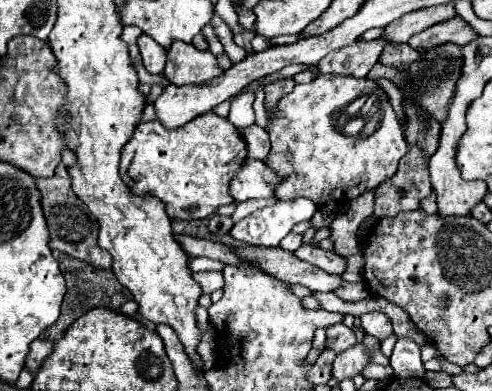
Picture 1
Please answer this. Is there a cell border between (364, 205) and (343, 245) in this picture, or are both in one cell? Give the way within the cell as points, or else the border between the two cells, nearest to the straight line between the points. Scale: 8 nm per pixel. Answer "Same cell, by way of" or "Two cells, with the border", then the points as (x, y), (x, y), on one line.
Same cell, by way of (350, 228)

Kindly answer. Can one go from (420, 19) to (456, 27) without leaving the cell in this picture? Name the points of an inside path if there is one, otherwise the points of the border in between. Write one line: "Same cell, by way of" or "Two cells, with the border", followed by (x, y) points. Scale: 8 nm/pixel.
Two cells, with the border (408, 43), (415, 34), (421, 33), (423, 30), (439, 24), (439, 22), (446, 22), (451, 20), (451, 18), (456, 18), (456, 15)

